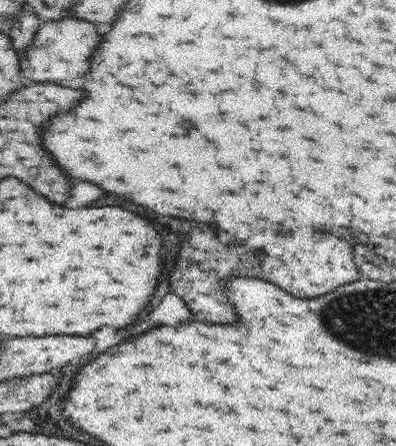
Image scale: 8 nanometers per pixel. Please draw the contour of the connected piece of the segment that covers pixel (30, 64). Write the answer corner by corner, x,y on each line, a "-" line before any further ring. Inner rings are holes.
74,17
42,22
28,50
20,54
22,76
34,82
64,82
84,78
90,56
100,44
100,32
93,22

